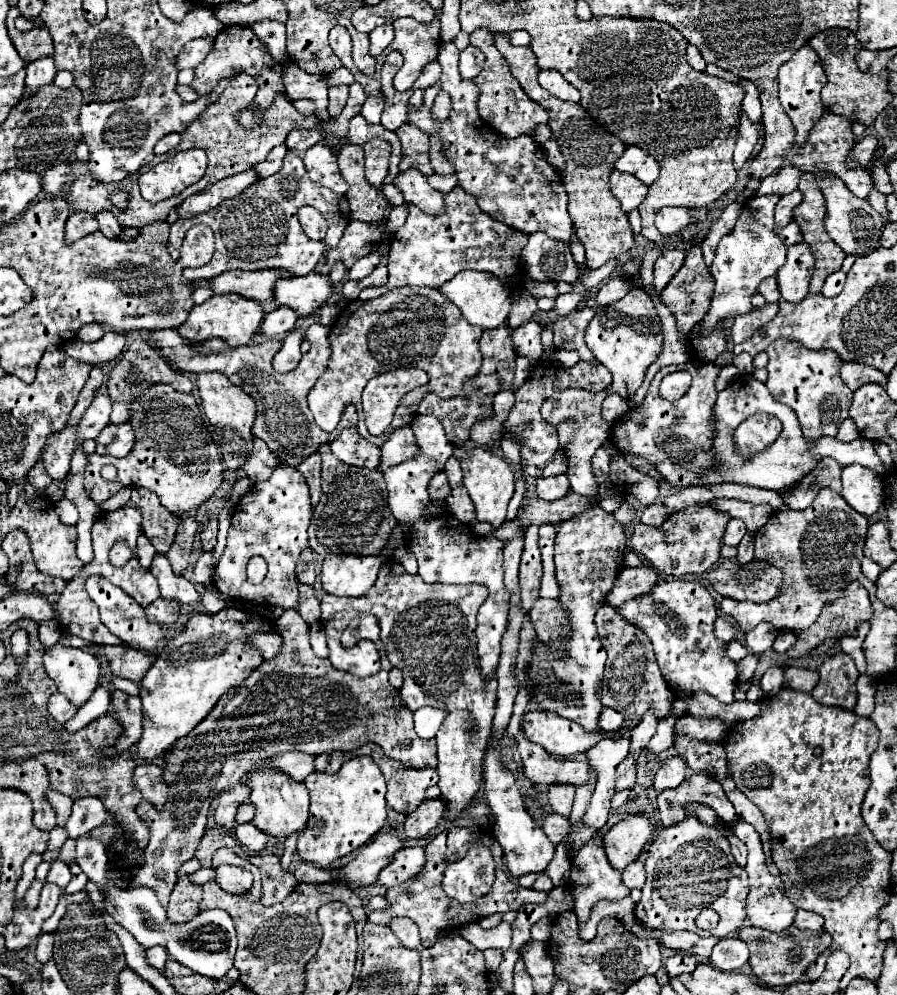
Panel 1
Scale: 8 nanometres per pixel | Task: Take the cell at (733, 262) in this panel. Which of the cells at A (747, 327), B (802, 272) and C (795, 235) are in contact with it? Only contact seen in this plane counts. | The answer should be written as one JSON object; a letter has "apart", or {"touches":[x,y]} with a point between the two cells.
{"A":{"touches":[741,314]},"B":{"touches":[784,261]},"C":{"touches":[781,240]}}

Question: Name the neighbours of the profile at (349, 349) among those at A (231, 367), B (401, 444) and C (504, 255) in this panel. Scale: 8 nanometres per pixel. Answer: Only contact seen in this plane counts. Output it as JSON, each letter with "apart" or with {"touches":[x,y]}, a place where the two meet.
{"A":{"touches":[316,383]},"B":{"touches":[393,430]},"C":{"touches":[395,289]}}

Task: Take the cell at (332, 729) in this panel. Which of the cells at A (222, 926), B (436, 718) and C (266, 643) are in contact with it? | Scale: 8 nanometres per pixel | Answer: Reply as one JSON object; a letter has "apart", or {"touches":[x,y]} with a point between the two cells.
{"A":{"touches":[152,890]},"B":{"touches":[416,731]},"C":{"touches":[280,649]}}

